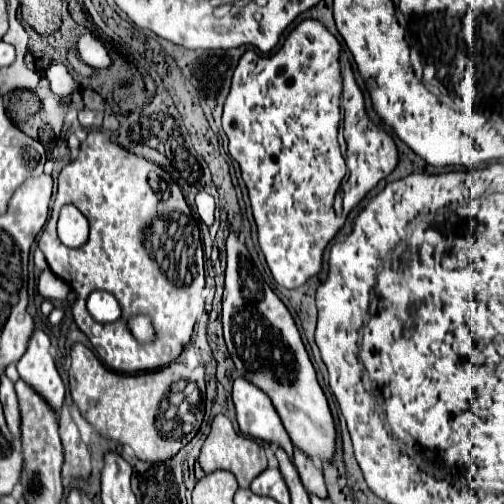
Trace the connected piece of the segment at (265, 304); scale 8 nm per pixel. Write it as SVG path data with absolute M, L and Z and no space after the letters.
M230 231L226 239L226 255L228 265L222 323L224 339L238 373L242 373L240 377L258 385L272 399L288 437L298 449L302 449L314 461L330 461L336 437L334 421L290 311L274 295L266 281L262 281L246 245L238 239L236 231Z

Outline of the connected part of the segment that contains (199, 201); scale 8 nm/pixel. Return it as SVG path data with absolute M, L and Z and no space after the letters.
M198 193L196 195L196 207L198 207L198 215L200 215L200 219L208 225L208 227L212 227L212 223L214 223L214 199L212 199L212 195L208 195L208 193Z

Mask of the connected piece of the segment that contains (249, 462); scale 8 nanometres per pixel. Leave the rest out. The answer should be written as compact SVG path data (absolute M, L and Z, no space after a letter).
M216 415L214 421L212 421L210 435L204 441L202 451L200 451L200 467L204 469L204 473L212 473L216 469L232 471L236 475L236 479L238 479L238 485L240 487L248 487L250 481L256 475L260 475L260 471L264 471L268 467L268 459L266 459L266 453L264 453L262 445L256 439L236 433L228 417Z

